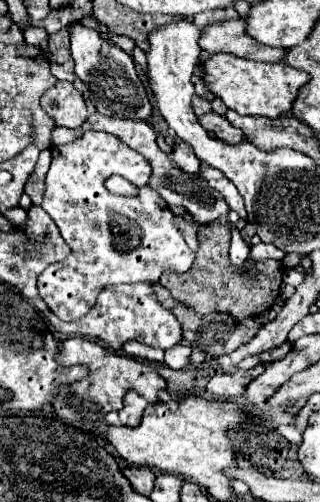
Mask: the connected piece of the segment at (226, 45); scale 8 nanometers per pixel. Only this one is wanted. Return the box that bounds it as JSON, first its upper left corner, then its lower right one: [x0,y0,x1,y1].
[200,19,288,63]

